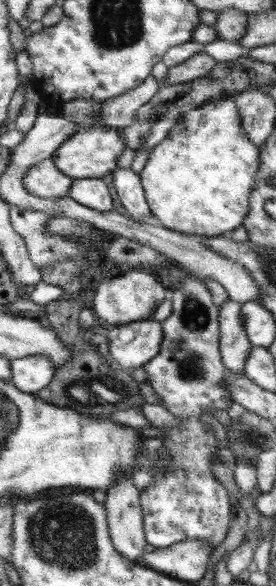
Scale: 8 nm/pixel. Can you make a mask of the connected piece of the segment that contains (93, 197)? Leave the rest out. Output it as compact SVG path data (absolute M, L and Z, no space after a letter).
M102 178L73 180L67 197L100 211L112 211L112 199Z

